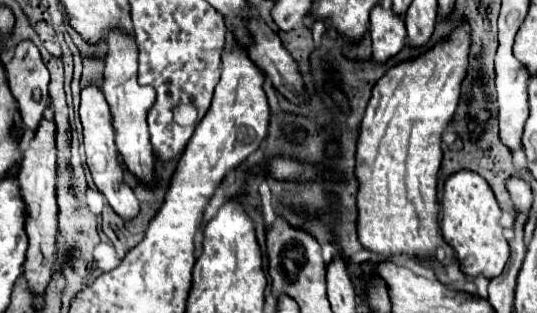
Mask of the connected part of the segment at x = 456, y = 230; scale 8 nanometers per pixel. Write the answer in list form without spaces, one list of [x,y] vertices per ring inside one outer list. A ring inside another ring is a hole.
[[[458,171],[454,173],[444,185],[442,197],[442,237],[454,249],[460,271],[478,277],[484,275],[486,279],[494,279],[502,273],[508,257],[510,245],[504,237],[504,229],[500,223],[502,209],[498,207],[490,185],[472,171]]]

